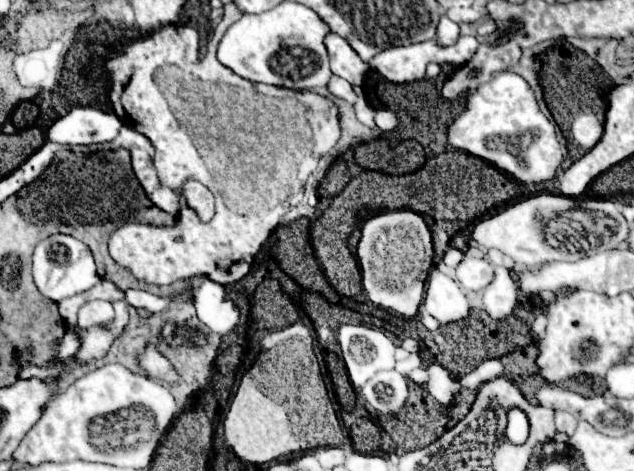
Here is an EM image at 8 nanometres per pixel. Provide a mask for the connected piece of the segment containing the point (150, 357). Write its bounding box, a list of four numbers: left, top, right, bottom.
[139,345,177,381]

